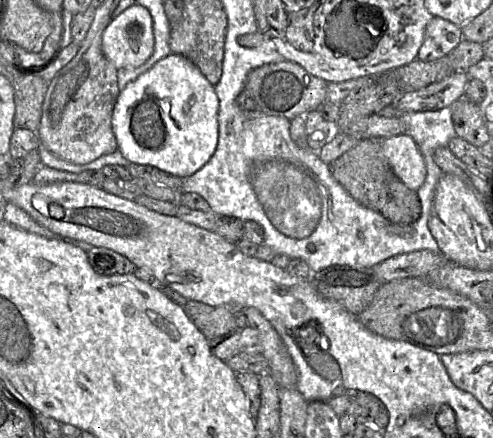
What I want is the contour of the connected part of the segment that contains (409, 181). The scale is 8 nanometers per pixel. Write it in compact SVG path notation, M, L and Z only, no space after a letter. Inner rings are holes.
M406 133L382 139L382 152L395 175L410 189L417 191L425 181L427 169L424 157Z

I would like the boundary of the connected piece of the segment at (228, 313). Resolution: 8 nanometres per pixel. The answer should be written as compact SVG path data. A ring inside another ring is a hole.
M188 300L183 310L208 340L237 328L233 309L230 307L211 306L200 301Z

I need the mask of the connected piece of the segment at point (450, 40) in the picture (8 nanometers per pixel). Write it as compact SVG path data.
M434 16L427 24L417 58L433 61L448 55L462 40L461 27Z

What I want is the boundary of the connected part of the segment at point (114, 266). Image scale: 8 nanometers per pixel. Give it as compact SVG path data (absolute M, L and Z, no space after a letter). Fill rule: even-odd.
M93 246L86 253L91 267L100 275L128 274L136 268L127 257L106 247Z

